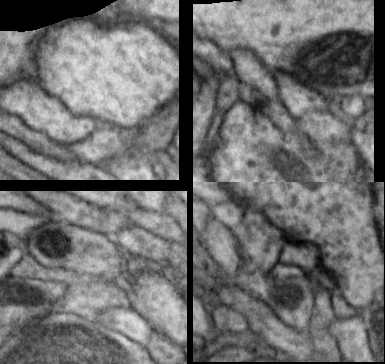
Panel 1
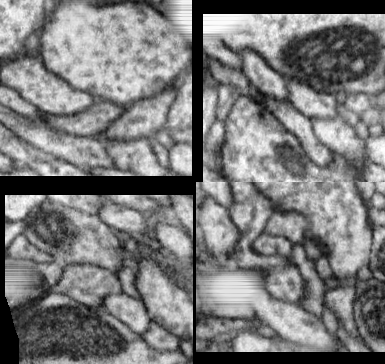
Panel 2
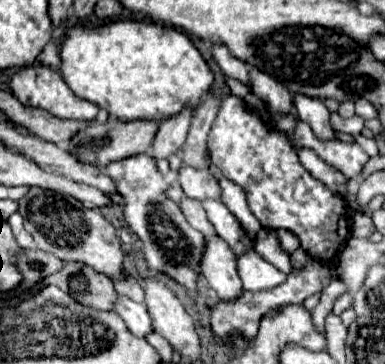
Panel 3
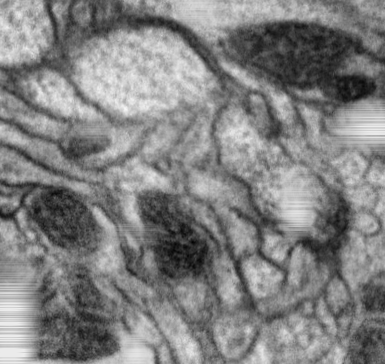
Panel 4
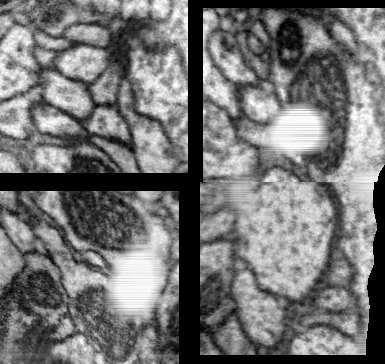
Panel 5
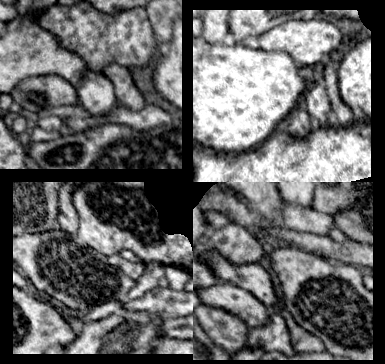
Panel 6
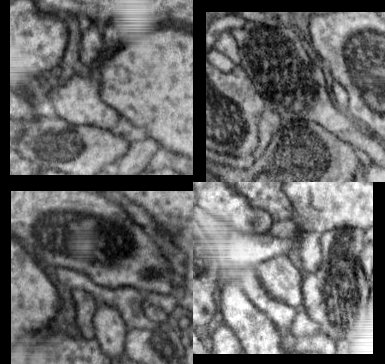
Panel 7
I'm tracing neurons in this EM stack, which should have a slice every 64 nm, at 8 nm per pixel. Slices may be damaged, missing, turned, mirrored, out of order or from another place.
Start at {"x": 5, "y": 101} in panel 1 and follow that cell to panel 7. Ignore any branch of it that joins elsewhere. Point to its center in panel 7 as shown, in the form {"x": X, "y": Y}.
{"x": 78, "y": 101}

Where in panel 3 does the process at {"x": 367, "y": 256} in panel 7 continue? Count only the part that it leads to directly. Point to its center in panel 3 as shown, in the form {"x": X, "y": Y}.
{"x": 357, "y": 255}

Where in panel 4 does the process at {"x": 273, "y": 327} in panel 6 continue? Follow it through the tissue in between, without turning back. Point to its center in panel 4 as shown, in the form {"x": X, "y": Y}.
{"x": 242, "y": 234}

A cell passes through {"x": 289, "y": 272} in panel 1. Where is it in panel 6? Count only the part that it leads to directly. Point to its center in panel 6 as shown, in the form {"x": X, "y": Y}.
{"x": 236, "y": 300}

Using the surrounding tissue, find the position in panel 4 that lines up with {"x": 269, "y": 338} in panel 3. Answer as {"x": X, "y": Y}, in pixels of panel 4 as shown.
{"x": 265, "y": 339}

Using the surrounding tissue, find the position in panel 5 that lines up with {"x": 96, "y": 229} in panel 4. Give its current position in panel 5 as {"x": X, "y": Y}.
{"x": 105, "y": 296}

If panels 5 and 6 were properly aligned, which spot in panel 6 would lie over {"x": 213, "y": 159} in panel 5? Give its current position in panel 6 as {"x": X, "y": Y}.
{"x": 133, "y": 33}

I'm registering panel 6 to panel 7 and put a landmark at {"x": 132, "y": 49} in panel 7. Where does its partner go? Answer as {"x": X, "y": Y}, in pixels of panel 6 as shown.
{"x": 274, "y": 106}

